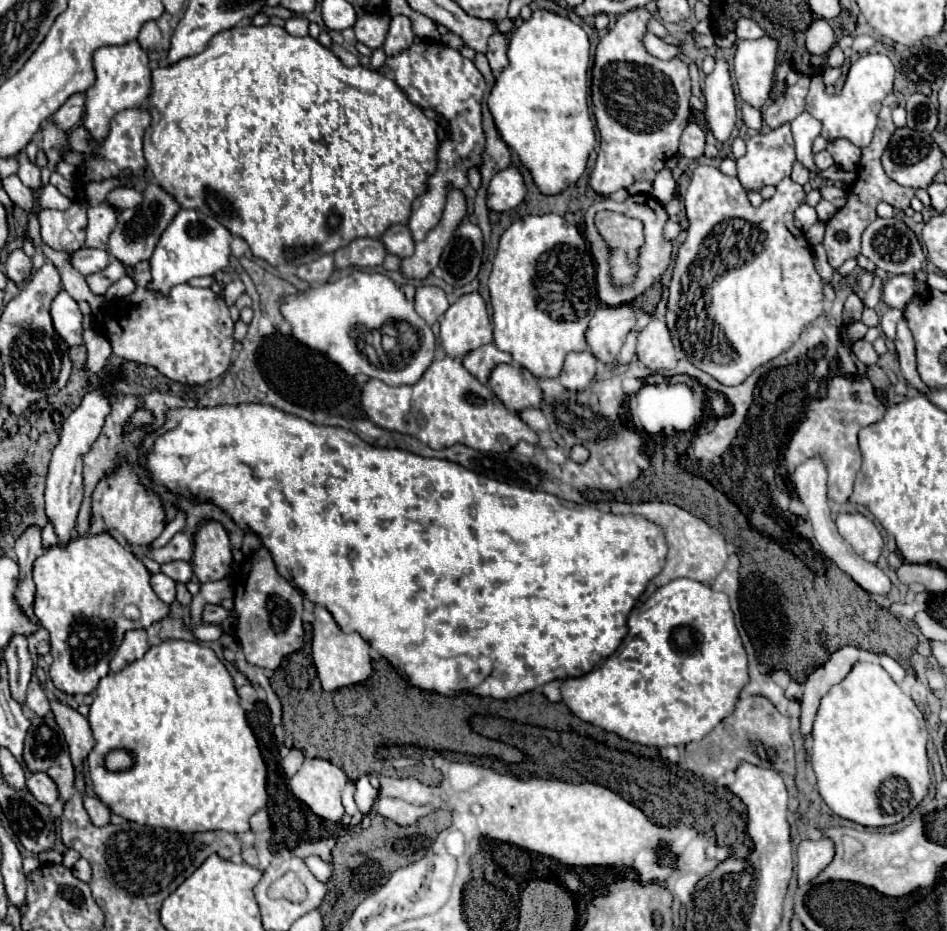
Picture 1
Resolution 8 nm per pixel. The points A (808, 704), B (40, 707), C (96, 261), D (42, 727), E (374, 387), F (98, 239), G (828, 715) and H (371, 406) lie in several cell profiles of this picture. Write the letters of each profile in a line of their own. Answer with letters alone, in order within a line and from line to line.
A
B
C
D
E H
F
G

